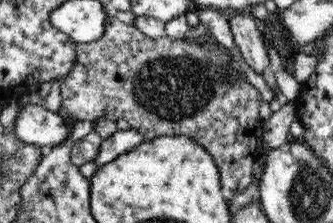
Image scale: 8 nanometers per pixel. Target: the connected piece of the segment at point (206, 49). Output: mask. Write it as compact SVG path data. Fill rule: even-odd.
M108 17L105 20L105 29L103 32L103 37L92 42L77 43L77 57L74 65L75 69L72 69L62 80L60 80L60 90L63 99L64 109L68 116L74 121L90 120L94 121L98 116L103 116L108 118L108 120L118 120L119 118L124 118L128 121L130 129L136 129L146 141L150 141L156 137L162 136L180 136L191 138L198 144L202 145L215 160L216 166L220 171L221 180L221 193L224 198L232 198L237 192L242 192L246 190L249 184L252 184L252 166L257 160L257 157L264 152L264 147L262 147L264 125L261 124L265 120L262 117L259 109L261 108L261 95L258 90L246 81L244 73L239 70L239 67L231 65L232 55L228 55L220 44L216 42L212 35L210 38L202 38L202 40L185 40L185 39L172 39L168 35L162 38L148 38L145 34L142 34L133 25L128 25L114 17Z

